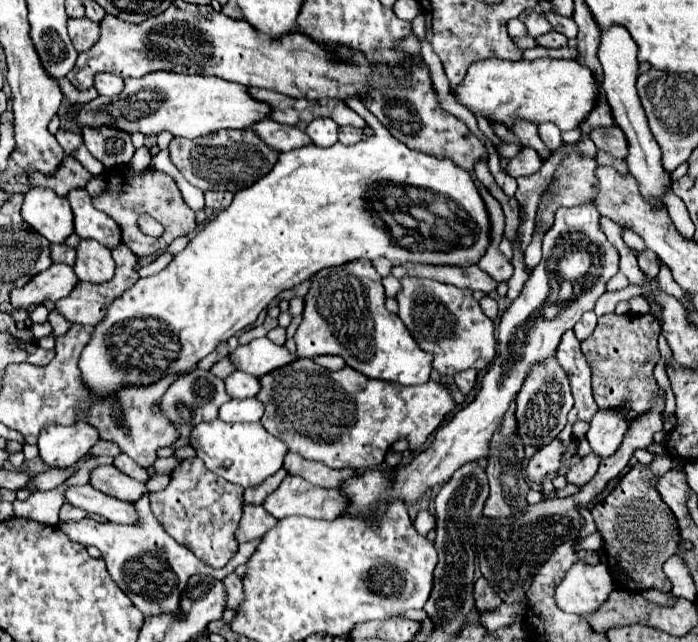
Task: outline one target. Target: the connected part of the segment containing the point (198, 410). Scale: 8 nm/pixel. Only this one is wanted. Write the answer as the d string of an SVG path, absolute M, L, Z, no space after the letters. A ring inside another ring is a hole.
M195 369L189 375L179 377L163 395L161 399L161 411L173 421L173 425L199 425L203 421L213 421L219 417L219 407L223 403L227 403L231 397L225 391L225 383L223 379L215 377L211 371L203 371L203 369Z

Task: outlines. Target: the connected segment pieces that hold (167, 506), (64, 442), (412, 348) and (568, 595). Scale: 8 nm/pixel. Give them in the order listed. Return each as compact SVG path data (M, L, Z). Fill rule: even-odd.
M199 457L185 459L173 471L171 483L159 493L149 493L149 499L151 511L161 521L165 531L207 565L225 567L237 553L239 543L235 531L243 515L243 489L207 471Z
M83 421L68 427L45 427L37 441L39 457L49 467L67 469L77 463L97 439L97 431Z
M363 259L321 269L311 279L311 289L305 297L303 323L295 333L295 341L299 357L339 355L351 369L371 379L419 385L429 381L433 369L433 357L419 349L397 315L385 309L381 277L375 267Z
M577 561L573 563L573 567L567 571L565 579L557 585L555 589L555 603L561 611L567 613L575 613L575 615L587 615L587 613L595 613L599 609L601 603L607 601L609 593L611 593L611 573L607 569L607 565L603 563L585 563L585 561Z

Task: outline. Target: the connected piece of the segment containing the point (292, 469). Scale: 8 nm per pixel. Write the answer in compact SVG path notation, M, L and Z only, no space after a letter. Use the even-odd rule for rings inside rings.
M287 453L285 455L285 469L289 473L301 475L309 483L313 483L317 487L325 487L325 489L341 487L343 481L347 481L347 479L357 475L355 469L331 469L331 467L325 467L323 463L315 463L315 461L303 459L297 453Z

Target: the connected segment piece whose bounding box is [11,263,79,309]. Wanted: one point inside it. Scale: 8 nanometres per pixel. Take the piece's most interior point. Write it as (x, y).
(59, 280)

